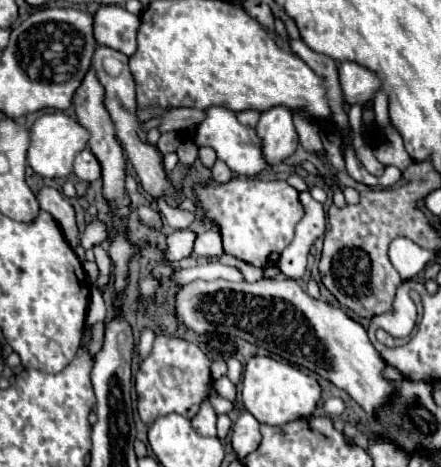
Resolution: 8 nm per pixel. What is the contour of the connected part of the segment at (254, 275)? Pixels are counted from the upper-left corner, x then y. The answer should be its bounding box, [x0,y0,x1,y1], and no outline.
[219,255,263,281]

